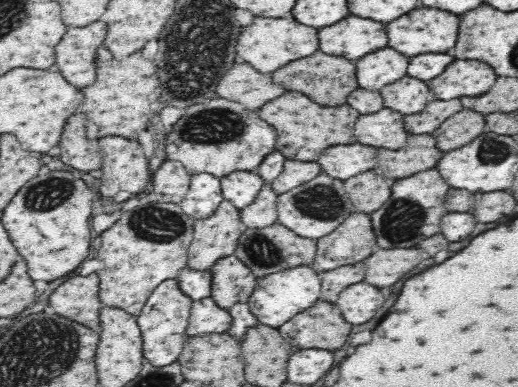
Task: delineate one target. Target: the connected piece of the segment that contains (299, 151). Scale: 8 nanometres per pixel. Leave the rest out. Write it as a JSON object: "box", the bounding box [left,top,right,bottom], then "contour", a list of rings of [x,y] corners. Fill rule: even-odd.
{"box":[258,91,358,161],"contour":[[[288,91],[282,97],[266,103],[258,115],[270,123],[278,133],[276,149],[286,155],[286,159],[300,159],[300,161],[316,161],[326,147],[338,143],[356,143],[354,139],[354,123],[358,119],[358,111],[350,105],[342,107],[320,107],[318,103],[310,101],[306,95]]]}

